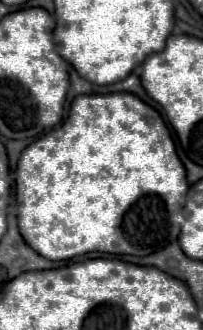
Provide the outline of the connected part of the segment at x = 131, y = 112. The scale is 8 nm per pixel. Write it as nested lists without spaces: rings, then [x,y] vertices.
[[[132,93],[78,95],[70,105],[68,119],[20,155],[16,171],[18,229],[24,241],[50,261],[64,261],[92,251],[144,257],[178,239],[186,193],[184,165],[158,111]]]

